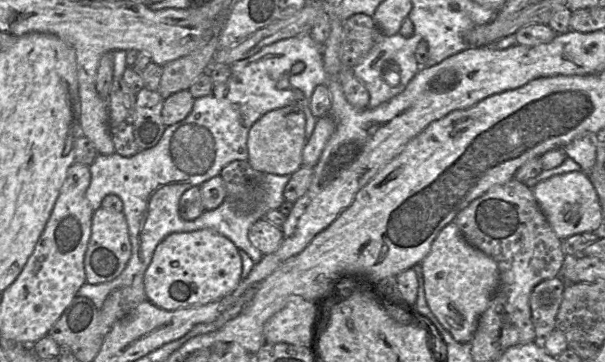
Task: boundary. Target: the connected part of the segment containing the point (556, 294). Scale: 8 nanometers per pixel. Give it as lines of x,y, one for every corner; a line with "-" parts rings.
556,276
543,280
533,288
529,304
536,334
535,342
544,341
556,329
556,316
566,284
560,276

